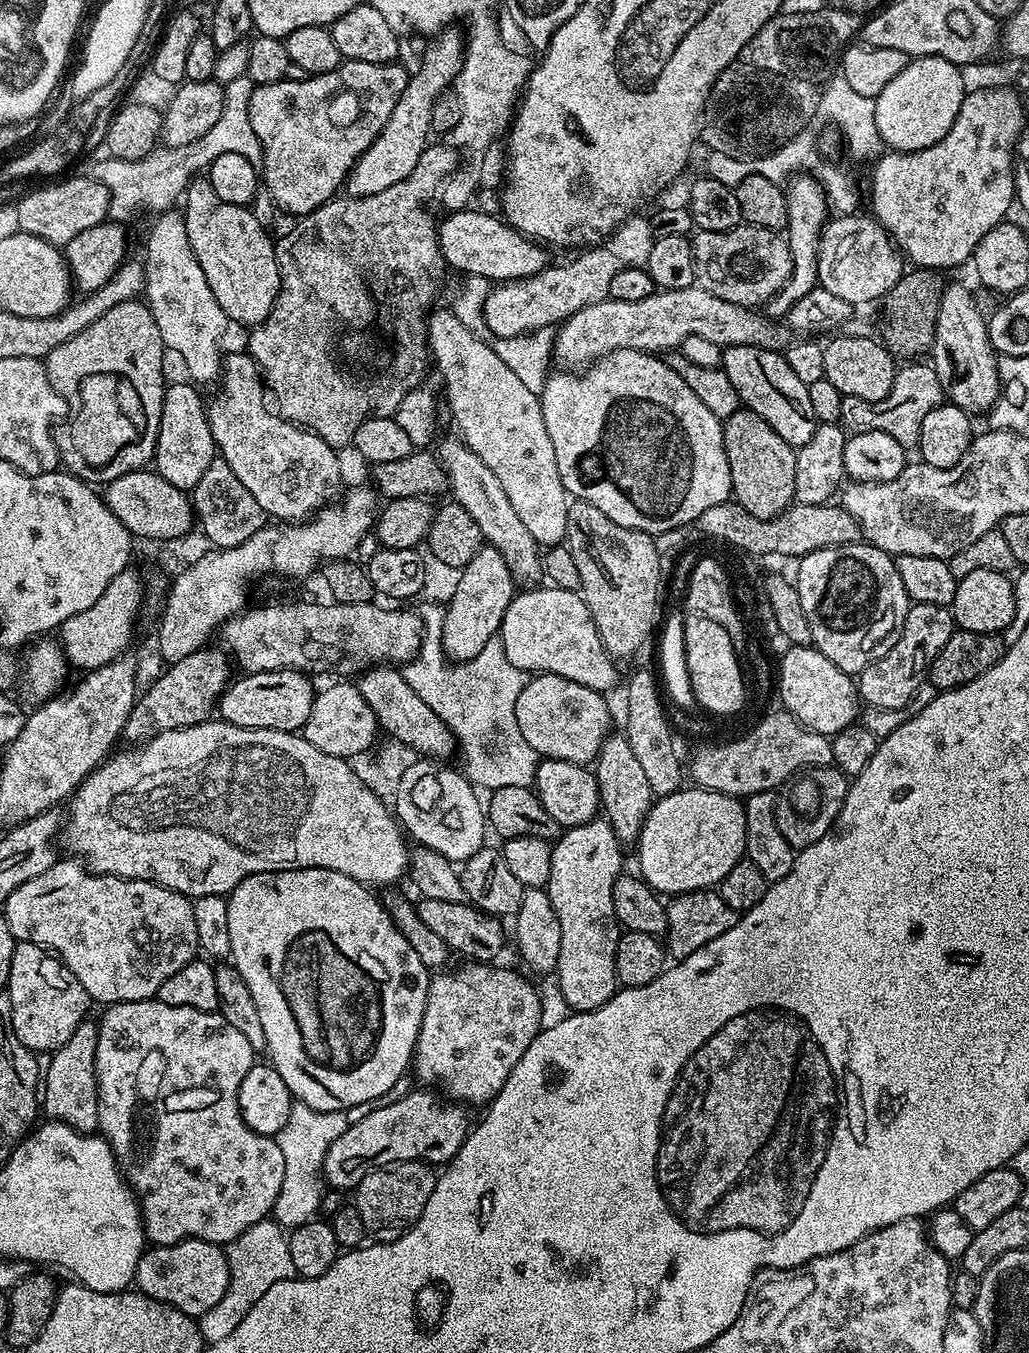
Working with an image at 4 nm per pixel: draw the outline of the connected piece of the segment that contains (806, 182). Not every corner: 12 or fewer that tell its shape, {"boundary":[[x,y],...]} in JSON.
{"boundary":[[819,179],[786,188],[792,277],[768,299],[772,318],[818,287],[816,255],[830,207]]}

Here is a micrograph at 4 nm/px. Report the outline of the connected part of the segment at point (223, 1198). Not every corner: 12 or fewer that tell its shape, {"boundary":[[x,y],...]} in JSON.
{"boundary":[[158,998],[99,1017],[98,1132],[153,1245],[227,1246],[286,1161],[250,1042]]}

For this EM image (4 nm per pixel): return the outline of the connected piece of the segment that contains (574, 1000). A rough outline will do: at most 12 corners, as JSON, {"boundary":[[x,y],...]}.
{"boundary":[[603,818],[552,844],[554,979],[572,1012],[618,991],[622,841]]}

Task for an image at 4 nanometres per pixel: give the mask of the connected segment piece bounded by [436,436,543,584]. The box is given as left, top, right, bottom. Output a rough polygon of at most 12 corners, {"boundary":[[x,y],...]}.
{"boundary":[[456,436],[436,449],[453,501],[518,584],[543,575],[540,545],[490,466]]}

